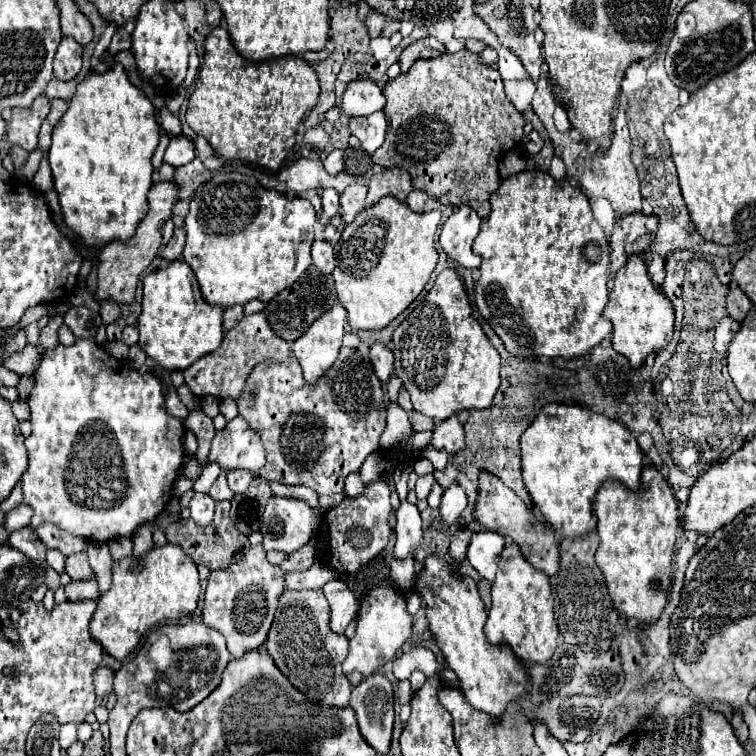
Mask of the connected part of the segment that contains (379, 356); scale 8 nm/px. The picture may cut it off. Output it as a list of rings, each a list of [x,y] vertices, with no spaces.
[[[373,344],[371,346],[371,362],[375,376],[387,384],[391,374],[393,374],[393,352],[385,344]]]

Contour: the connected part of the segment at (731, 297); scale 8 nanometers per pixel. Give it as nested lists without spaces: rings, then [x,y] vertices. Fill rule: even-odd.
[[[737,284],[729,286],[729,294],[727,294],[727,312],[729,316],[733,316],[735,320],[743,320],[747,316],[751,308],[751,300],[743,294],[743,290]]]

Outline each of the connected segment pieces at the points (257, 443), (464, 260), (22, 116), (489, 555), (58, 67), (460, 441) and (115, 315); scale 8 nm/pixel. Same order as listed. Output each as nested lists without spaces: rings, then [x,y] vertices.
[[[237,416],[215,434],[209,460],[219,462],[223,470],[243,468],[259,472],[265,464],[265,448],[259,434],[245,422],[243,416]]]
[[[461,204],[449,220],[443,224],[439,234],[439,244],[449,258],[453,258],[463,268],[479,268],[481,256],[471,250],[473,240],[481,228],[481,218],[469,204]]]
[[[43,94],[35,98],[35,104],[31,108],[15,108],[7,124],[7,148],[21,146],[23,150],[33,152],[37,148],[41,122],[47,118],[49,110],[49,100]]]
[[[481,530],[473,534],[471,544],[467,548],[467,560],[481,574],[481,578],[489,582],[495,580],[495,572],[497,572],[503,546],[505,546],[505,540],[497,532]]]
[[[65,36],[61,40],[55,54],[55,62],[53,62],[55,76],[59,80],[71,80],[77,76],[77,72],[81,70],[81,52],[83,52],[83,46],[73,38]]]
[[[451,416],[435,426],[433,430],[433,448],[445,450],[447,454],[457,454],[465,448],[463,424],[457,416]]]
[[[105,300],[105,302],[101,302],[101,310],[99,310],[99,314],[101,314],[101,318],[103,318],[103,324],[105,324],[105,326],[109,326],[111,322],[115,322],[115,320],[119,320],[119,318],[121,318],[119,304],[117,304],[117,302],[113,302],[113,300]]]

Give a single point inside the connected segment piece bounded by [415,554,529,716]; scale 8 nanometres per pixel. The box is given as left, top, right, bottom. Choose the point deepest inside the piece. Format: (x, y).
(490, 676)

